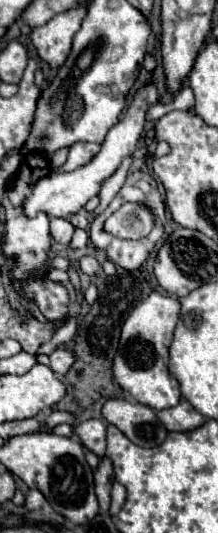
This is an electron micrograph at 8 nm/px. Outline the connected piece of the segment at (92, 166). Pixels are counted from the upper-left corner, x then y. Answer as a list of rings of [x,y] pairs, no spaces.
[[[148,83],[148,85],[146,85],[144,89],[140,89],[140,91],[136,93],[136,97],[132,99],[132,103],[130,103],[126,115],[122,117],[122,123],[114,125],[114,127],[108,131],[106,141],[102,143],[100,153],[98,153],[88,165],[84,165],[84,167],[80,167],[80,169],[76,169],[76,171],[70,171],[70,173],[66,173],[66,175],[52,171],[52,173],[46,175],[44,179],[40,179],[40,181],[36,183],[34,191],[30,193],[30,197],[28,197],[26,203],[24,203],[24,213],[30,215],[30,217],[34,217],[38,211],[46,211],[46,213],[52,215],[52,217],[68,217],[68,215],[78,213],[78,211],[88,203],[88,199],[92,199],[94,195],[98,195],[102,183],[120,167],[122,159],[134,153],[136,143],[138,143],[138,137],[140,137],[140,133],[142,133],[142,129],[144,129],[144,123],[146,123],[146,109],[148,109],[152,103],[156,103],[156,101],[158,101],[158,91],[156,91],[156,87],[154,87],[152,83]]]

